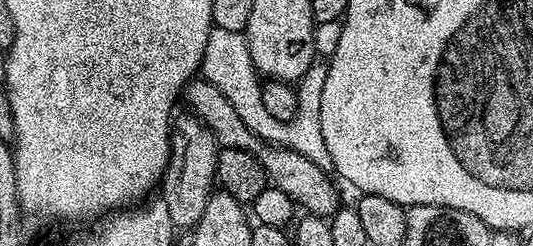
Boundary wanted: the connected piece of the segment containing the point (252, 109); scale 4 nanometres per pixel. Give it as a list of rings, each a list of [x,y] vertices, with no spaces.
[[[211,27],[208,46],[204,46],[200,72],[205,80],[212,82],[212,86],[216,86],[216,90],[220,90],[220,94],[224,94],[224,98],[228,98],[228,102],[232,102],[236,114],[240,114],[244,126],[248,126],[248,130],[252,130],[254,136],[259,136],[266,143],[279,148],[291,148],[293,152],[304,154],[317,164],[323,166],[330,164],[330,155],[324,146],[324,134],[320,130],[320,95],[323,93],[326,77],[323,65],[315,64],[297,81],[295,87],[297,112],[293,120],[289,122],[280,118],[272,118],[272,114],[264,110],[260,78],[250,60],[248,42],[243,33]]]

